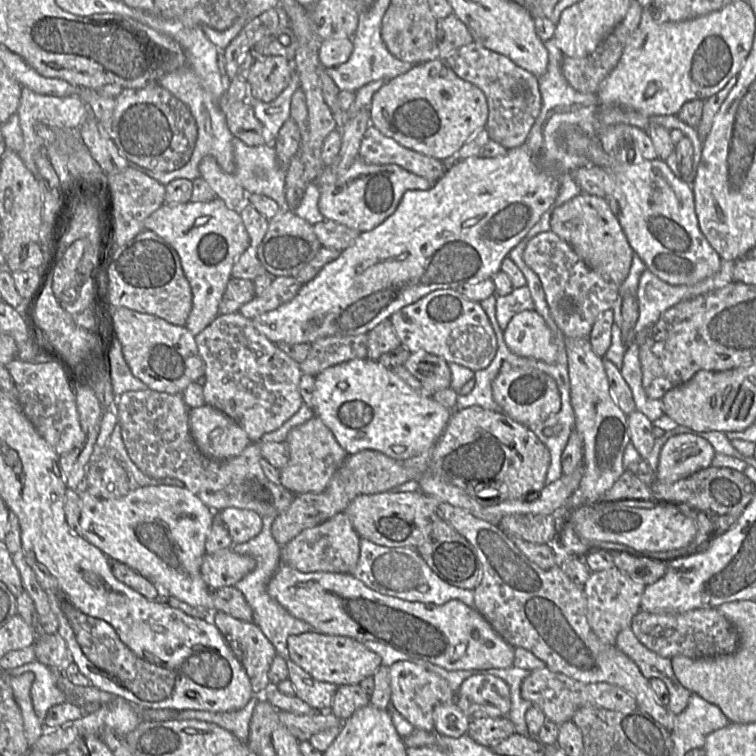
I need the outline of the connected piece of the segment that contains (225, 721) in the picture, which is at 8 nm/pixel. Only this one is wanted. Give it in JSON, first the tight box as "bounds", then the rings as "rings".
{"bounds":[174,695,259,743],"rings":[[[253,695],[245,707],[231,712],[210,712],[203,710],[184,710],[176,715],[174,720],[196,719],[214,723],[232,733],[240,741],[248,743],[250,722],[259,696]]]}

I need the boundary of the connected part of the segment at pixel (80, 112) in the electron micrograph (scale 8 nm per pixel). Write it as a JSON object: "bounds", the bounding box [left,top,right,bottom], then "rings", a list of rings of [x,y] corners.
{"bounds":[17,87,90,178],"rings":[[[22,87],[17,115],[19,116],[20,128],[23,134],[23,149],[19,156],[25,166],[37,178],[38,170],[35,163],[35,153],[44,147],[44,141],[36,133],[36,125],[42,123],[51,129],[79,129],[80,125],[90,116],[90,111],[78,94],[68,97],[54,97],[38,94],[29,88]]]}

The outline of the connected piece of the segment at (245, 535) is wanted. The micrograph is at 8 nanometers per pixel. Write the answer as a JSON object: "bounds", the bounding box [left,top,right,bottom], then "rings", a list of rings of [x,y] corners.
{"bounds":[219,507,262,544],"rings":[[[229,507],[219,512],[233,544],[242,544],[256,537],[262,530],[262,516],[252,510]]]}

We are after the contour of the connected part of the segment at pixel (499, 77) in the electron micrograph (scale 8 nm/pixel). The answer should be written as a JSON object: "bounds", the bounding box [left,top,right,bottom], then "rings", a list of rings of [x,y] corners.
{"bounds":[445,41,542,150],"rings":[[[473,41],[451,53],[445,61],[463,80],[480,88],[486,96],[486,130],[491,140],[508,150],[526,143],[542,107],[539,78],[516,65],[507,56]]]}

